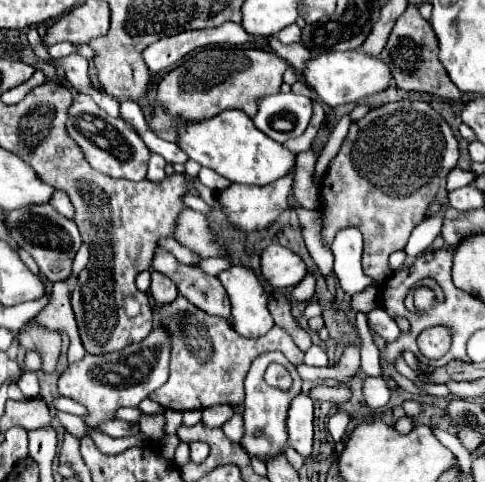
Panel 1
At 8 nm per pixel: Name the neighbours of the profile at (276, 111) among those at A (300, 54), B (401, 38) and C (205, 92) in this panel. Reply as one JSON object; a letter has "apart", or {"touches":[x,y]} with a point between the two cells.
{"A":"apart","B":"apart","C":{"touches":[261,99]}}

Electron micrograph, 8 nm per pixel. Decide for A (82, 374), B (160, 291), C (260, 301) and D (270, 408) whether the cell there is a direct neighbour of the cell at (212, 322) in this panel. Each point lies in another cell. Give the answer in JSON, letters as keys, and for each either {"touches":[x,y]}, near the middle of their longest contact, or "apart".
{"A":{"touches":[169,357]},"B":{"touches":[168,302]},"C":{"touches":[249,338]},"D":{"touches":[255,358]}}

